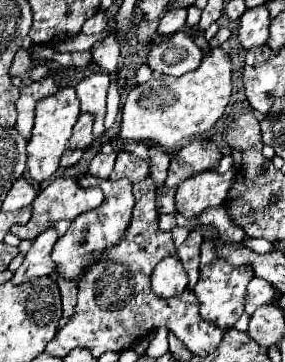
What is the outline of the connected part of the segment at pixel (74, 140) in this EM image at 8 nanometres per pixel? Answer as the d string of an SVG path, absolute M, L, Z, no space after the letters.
M82 113L74 125L74 131L72 131L72 137L68 141L68 147L70 149L86 149L94 135L92 135L92 123L94 123L94 115L88 115L88 113Z

